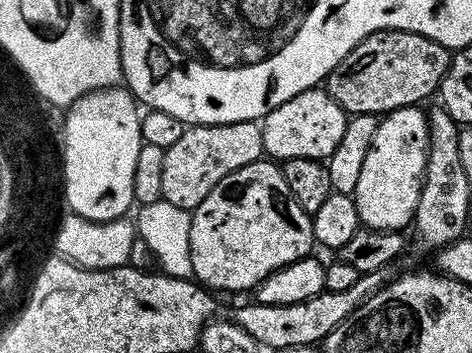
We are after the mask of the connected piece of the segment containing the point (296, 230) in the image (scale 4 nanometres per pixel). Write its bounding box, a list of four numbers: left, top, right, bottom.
[190,158,314,293]

